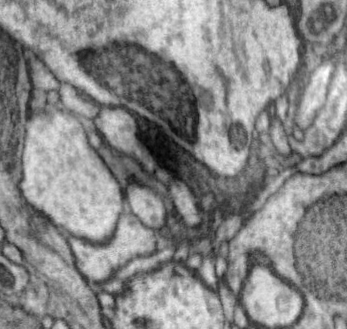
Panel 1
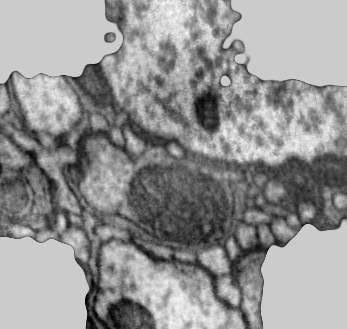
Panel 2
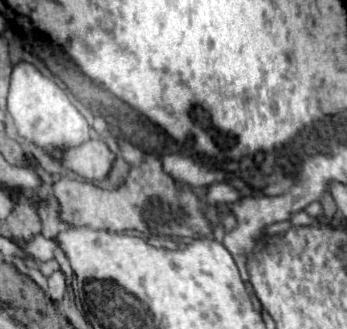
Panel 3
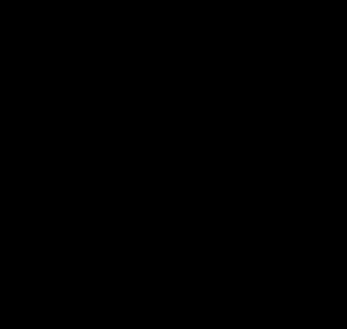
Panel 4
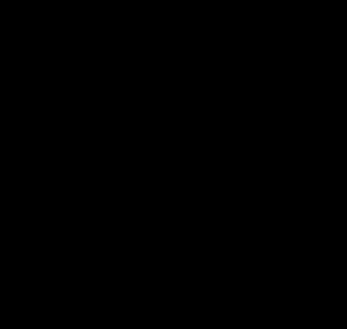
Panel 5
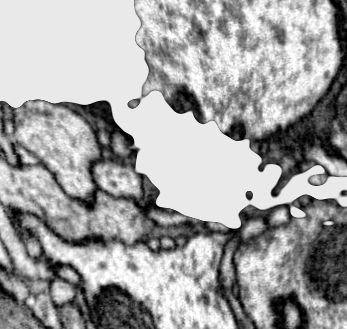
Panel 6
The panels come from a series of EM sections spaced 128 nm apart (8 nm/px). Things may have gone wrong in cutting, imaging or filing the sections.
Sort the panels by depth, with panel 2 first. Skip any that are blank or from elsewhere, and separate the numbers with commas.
2, 3, 6, 1

